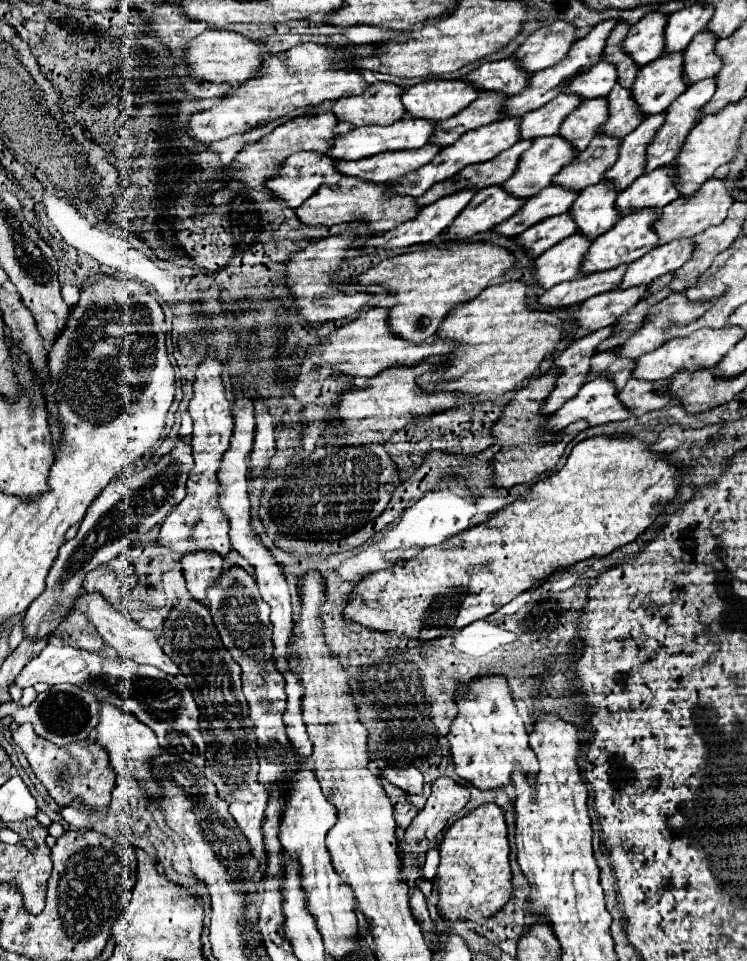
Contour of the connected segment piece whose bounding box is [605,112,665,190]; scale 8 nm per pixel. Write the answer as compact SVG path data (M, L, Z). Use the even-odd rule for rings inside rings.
M665 112L647 116L635 132L627 134L625 140L621 140L619 148L619 160L615 166L607 172L607 180L613 180L615 188L627 188L633 180L637 180L641 174L645 174L645 162L647 162L647 144L655 138L655 132L663 126Z

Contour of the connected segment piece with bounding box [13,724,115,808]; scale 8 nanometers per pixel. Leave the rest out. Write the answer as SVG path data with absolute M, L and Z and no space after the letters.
M21 724L13 732L15 744L25 752L35 776L41 780L41 784L47 788L51 798L63 808L71 802L71 798L83 798L85 804L93 808L105 808L111 802L111 788L115 782L115 770L109 764L107 752L91 740L83 740L79 744L69 744L65 748L59 748L51 744L49 740L39 738L31 724Z

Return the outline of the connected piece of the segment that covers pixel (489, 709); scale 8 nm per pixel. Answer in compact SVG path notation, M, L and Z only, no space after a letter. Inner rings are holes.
M483 674L455 688L457 716L451 722L449 742L455 770L477 788L499 788L509 784L515 764L529 776L539 772L535 752L529 748L525 724L515 708L515 698L505 674Z

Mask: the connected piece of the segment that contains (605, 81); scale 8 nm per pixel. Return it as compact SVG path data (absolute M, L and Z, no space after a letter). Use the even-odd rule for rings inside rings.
M601 60L589 72L575 76L565 88L565 92L577 94L581 98L601 98L611 92L611 88L617 84L617 78L619 76L615 72L615 64Z

